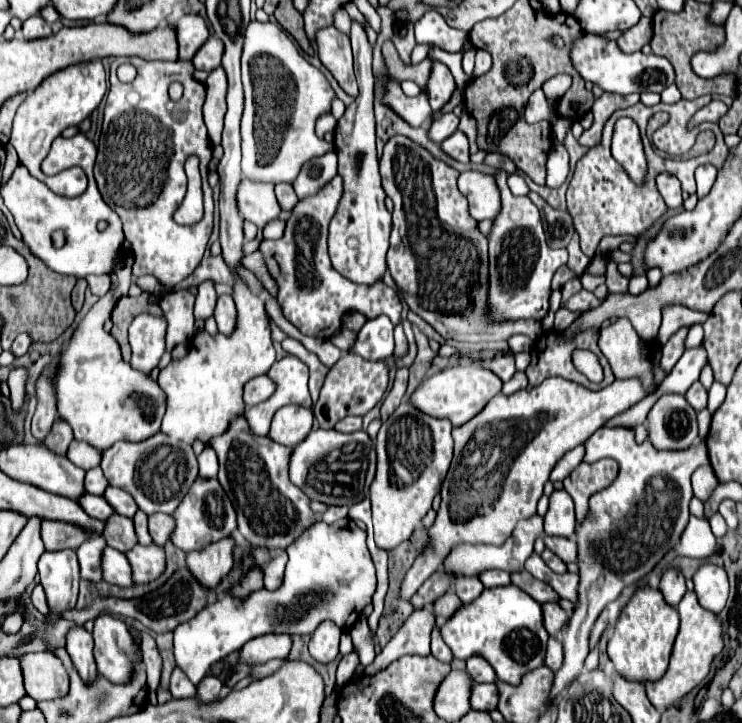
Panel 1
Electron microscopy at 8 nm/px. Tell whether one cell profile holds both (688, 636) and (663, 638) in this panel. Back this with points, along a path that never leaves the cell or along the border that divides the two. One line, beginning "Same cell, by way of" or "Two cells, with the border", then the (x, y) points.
Two cells, with the border (645, 683), (660, 680), (661, 676), (664, 676), (667, 671), (680, 626), (680, 616), (677, 607)

